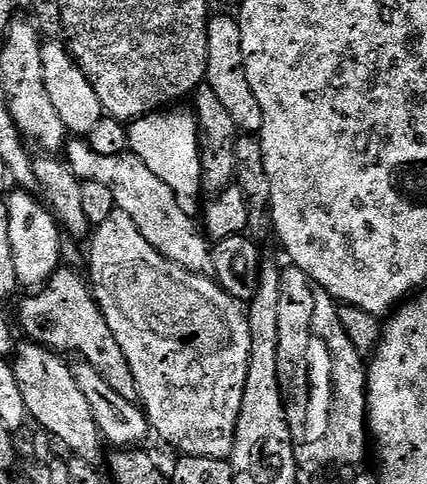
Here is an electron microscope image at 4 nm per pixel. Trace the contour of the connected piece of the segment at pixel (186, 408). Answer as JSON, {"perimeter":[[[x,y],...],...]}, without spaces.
{"perimeter":[[[118,208],[113,212],[113,216],[108,216],[105,219],[105,224],[94,227],[89,238],[90,242],[89,266],[91,262],[91,274],[89,273],[89,285],[91,293],[94,294],[95,302],[101,308],[117,344],[121,344],[121,352],[125,352],[125,360],[129,360],[129,368],[133,368],[133,378],[137,380],[139,402],[143,413],[147,416],[150,429],[154,433],[156,430],[173,449],[180,450],[178,452],[180,455],[192,454],[206,458],[230,459],[231,450],[235,447],[235,429],[241,416],[241,402],[245,396],[245,382],[249,376],[249,358],[253,348],[246,309],[234,298],[230,298],[219,287],[218,282],[210,277],[193,274],[184,266],[173,264],[165,256],[161,256],[161,252],[157,252],[157,248],[153,248],[153,244],[149,244],[149,240],[145,240],[145,236],[141,236],[137,224],[133,224],[129,215],[121,212]]]}

